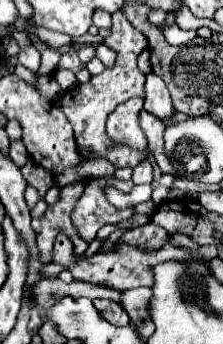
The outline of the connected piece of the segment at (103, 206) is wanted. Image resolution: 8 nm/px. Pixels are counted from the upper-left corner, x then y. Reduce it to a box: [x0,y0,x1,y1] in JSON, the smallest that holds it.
[72,177,134,243]

